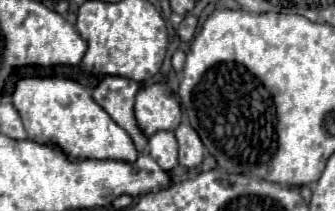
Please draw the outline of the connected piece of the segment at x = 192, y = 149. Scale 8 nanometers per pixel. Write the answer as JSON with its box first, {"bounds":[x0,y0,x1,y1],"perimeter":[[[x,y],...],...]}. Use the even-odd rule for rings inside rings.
{"bounds":[175,122,205,168],"perimeter":[[[183,122],[175,128],[175,136],[179,142],[179,164],[185,168],[201,166],[205,158],[205,146],[201,144],[197,132],[193,132],[187,122]]]}

